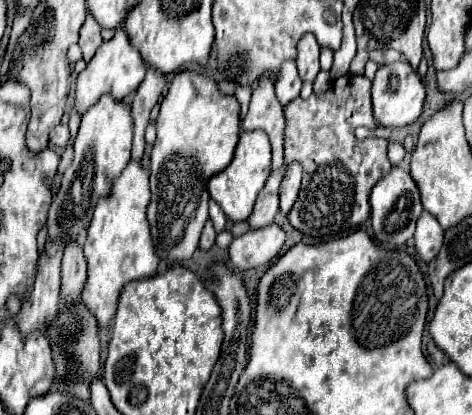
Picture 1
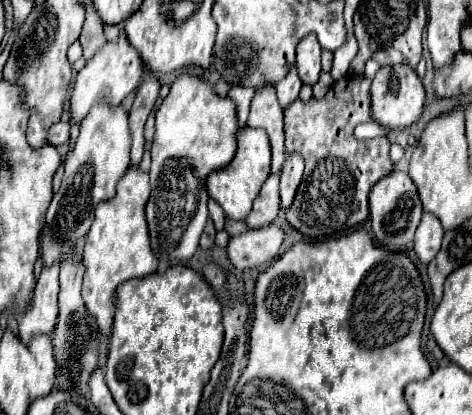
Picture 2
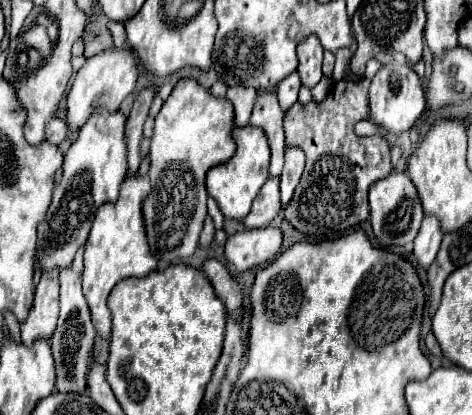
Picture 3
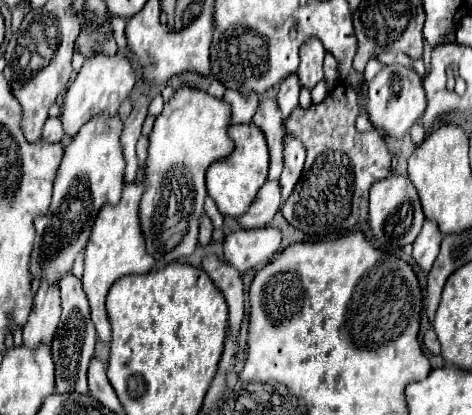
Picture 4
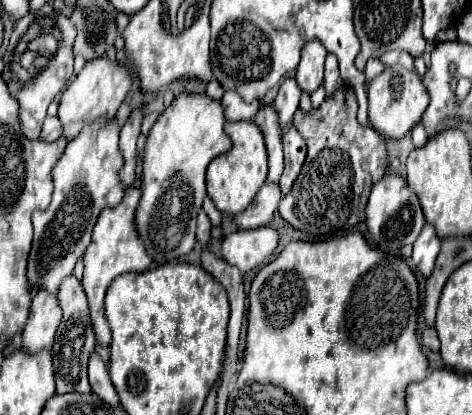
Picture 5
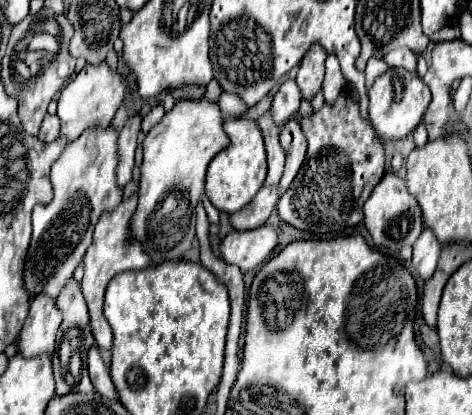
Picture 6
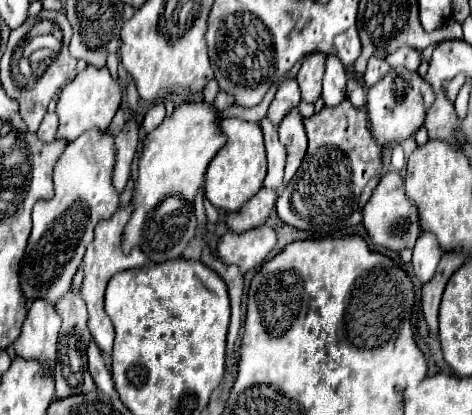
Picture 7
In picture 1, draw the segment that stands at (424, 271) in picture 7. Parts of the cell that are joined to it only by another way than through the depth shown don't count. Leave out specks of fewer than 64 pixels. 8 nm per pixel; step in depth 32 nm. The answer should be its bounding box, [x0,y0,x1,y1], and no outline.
[416,212,444,262]

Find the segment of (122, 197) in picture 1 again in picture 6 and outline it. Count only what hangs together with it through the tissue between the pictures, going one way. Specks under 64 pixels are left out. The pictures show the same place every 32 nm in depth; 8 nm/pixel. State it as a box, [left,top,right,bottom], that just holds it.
[82,192,150,350]

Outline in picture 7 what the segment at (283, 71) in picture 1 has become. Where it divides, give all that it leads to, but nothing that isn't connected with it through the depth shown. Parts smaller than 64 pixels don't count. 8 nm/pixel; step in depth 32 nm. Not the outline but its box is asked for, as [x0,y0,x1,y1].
[268,80,300,126]

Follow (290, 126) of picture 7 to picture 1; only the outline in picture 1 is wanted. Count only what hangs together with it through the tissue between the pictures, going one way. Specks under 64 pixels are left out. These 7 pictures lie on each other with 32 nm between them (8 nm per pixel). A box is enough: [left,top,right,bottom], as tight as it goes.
[280,164,300,216]

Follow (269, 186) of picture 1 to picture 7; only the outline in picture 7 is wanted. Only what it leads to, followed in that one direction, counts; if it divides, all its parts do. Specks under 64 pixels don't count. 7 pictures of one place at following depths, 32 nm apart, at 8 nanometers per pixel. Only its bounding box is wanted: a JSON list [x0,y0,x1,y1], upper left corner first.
[226,188,278,232]

